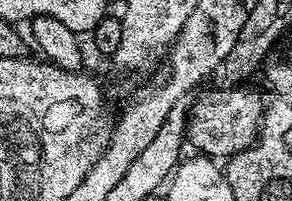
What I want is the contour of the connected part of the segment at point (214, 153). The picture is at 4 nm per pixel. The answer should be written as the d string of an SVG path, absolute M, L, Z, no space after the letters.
M216 88L217 90L205 90L201 95L198 93L192 99L189 112L189 133L187 142L190 147L194 146L198 155L214 160L228 160L239 152L251 148L259 137L261 116L265 112L266 99L261 99L257 90L241 90L245 88Z

